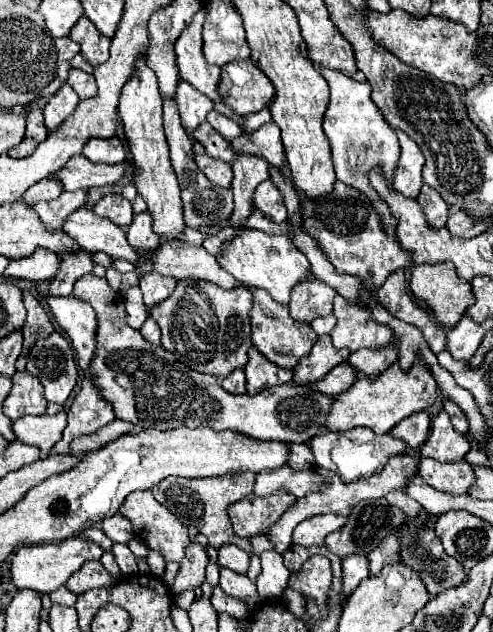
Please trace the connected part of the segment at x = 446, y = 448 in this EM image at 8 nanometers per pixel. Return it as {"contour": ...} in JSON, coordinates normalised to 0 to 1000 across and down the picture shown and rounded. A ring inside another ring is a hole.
{"contour":[[[899,649],[878,665],[870,696],[854,706],[850,718],[854,725],[882,725],[890,731],[923,731],[923,728],[939,728],[951,709],[955,703],[947,690],[935,690],[919,680],[911,655]]]}

